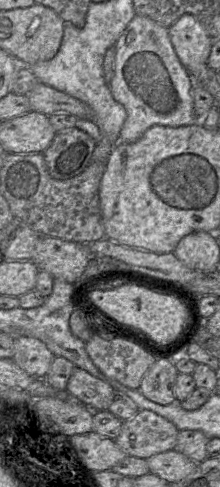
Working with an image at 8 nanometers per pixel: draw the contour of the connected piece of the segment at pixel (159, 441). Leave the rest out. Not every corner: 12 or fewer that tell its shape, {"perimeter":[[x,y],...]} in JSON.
{"perimeter":[[149,410],[123,421],[114,441],[146,460],[174,450],[179,430]]}

